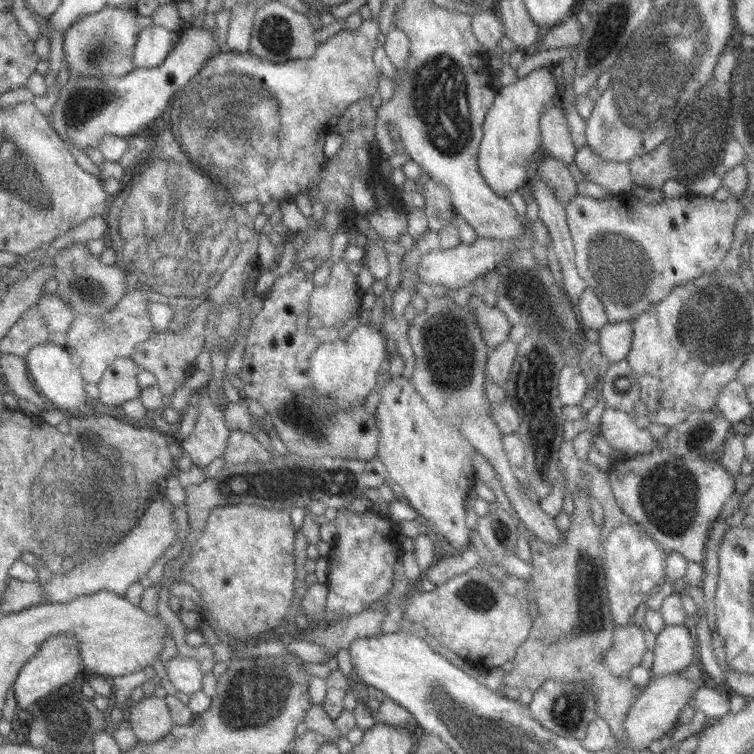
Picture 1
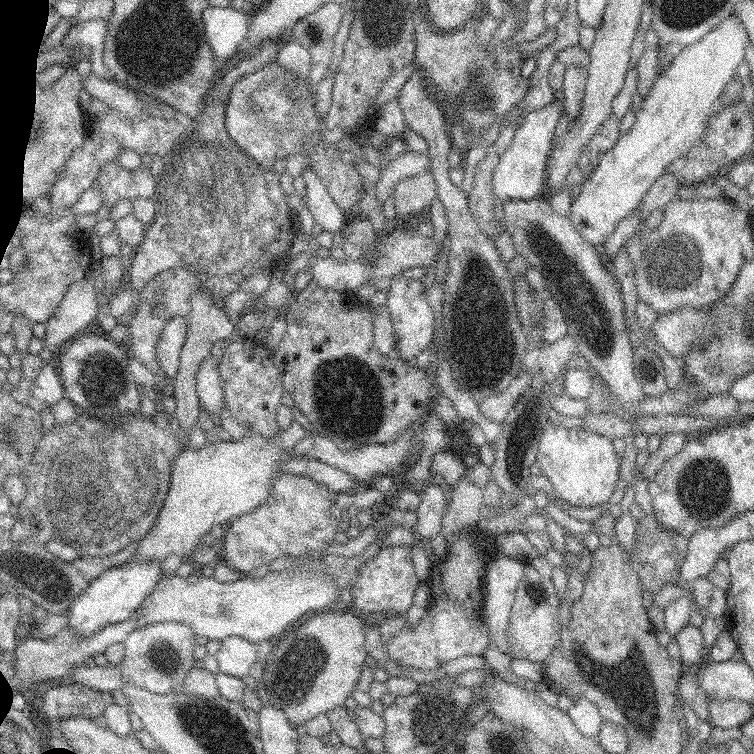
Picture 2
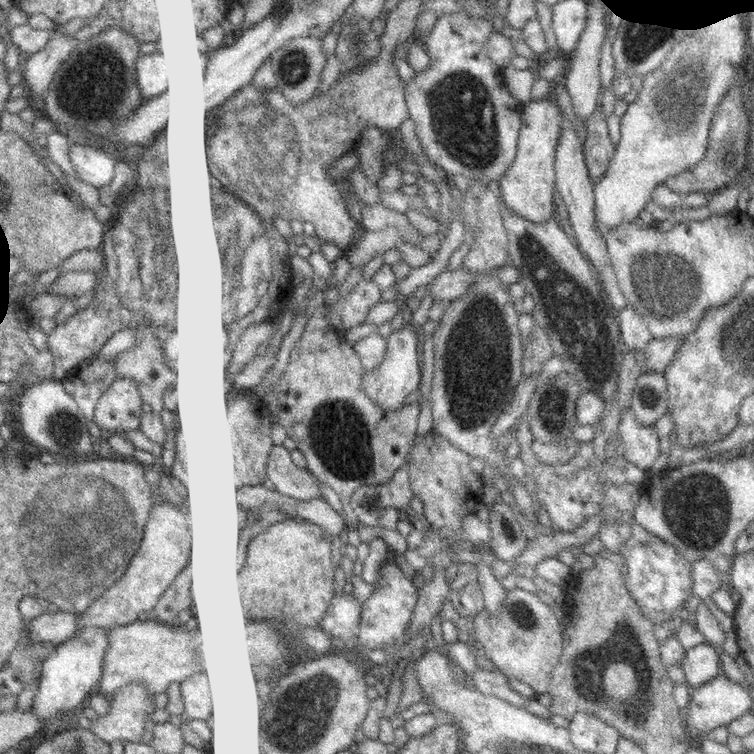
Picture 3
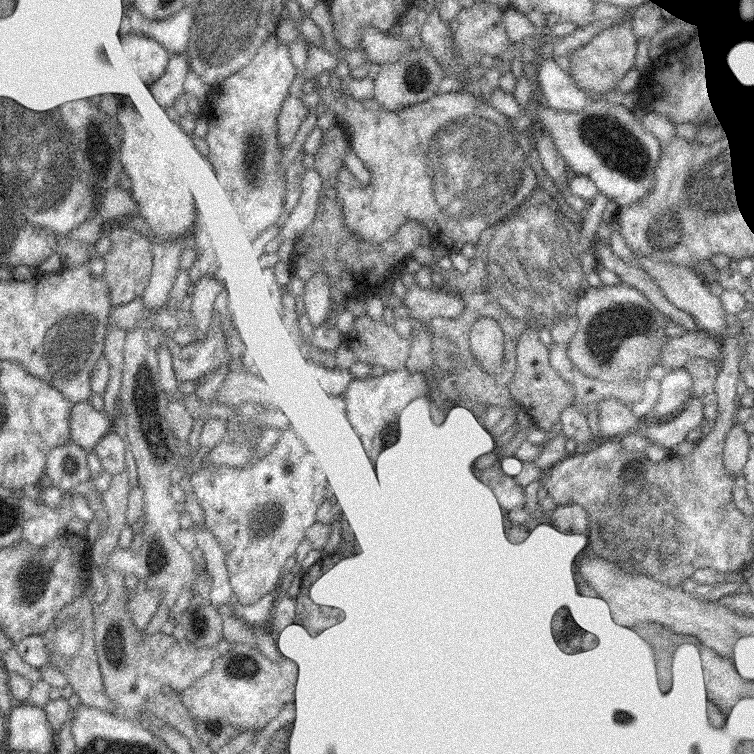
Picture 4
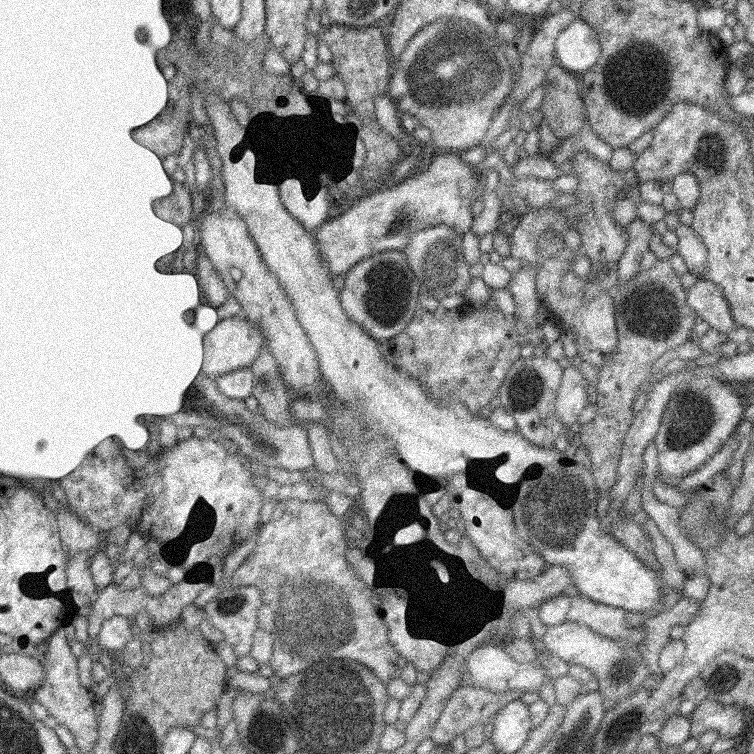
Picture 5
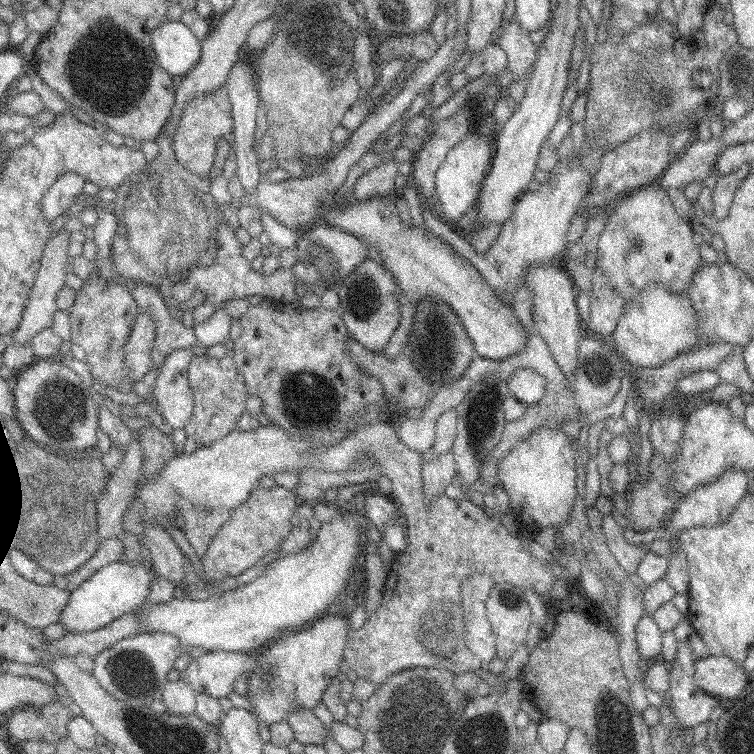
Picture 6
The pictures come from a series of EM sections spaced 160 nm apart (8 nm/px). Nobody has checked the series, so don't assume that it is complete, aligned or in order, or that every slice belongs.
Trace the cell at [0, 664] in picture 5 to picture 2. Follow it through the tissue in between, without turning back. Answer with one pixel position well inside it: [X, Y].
[726, 681]

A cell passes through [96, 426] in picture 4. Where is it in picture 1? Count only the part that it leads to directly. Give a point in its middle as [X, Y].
[614, 340]

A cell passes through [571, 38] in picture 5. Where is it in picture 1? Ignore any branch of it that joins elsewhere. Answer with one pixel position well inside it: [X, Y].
[155, 44]

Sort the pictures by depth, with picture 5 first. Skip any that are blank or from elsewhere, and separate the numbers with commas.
5, 6, 2, 3, 1, 4

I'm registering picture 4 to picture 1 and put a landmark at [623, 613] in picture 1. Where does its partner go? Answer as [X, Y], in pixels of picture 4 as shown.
[86, 686]

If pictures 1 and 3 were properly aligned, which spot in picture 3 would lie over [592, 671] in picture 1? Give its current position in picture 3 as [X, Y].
[628, 691]

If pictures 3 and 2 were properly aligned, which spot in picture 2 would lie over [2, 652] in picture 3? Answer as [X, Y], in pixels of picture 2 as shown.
[24, 598]

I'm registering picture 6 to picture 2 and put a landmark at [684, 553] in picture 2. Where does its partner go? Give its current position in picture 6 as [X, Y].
[649, 553]

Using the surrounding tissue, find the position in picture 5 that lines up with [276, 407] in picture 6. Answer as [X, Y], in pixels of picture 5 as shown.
[477, 407]

